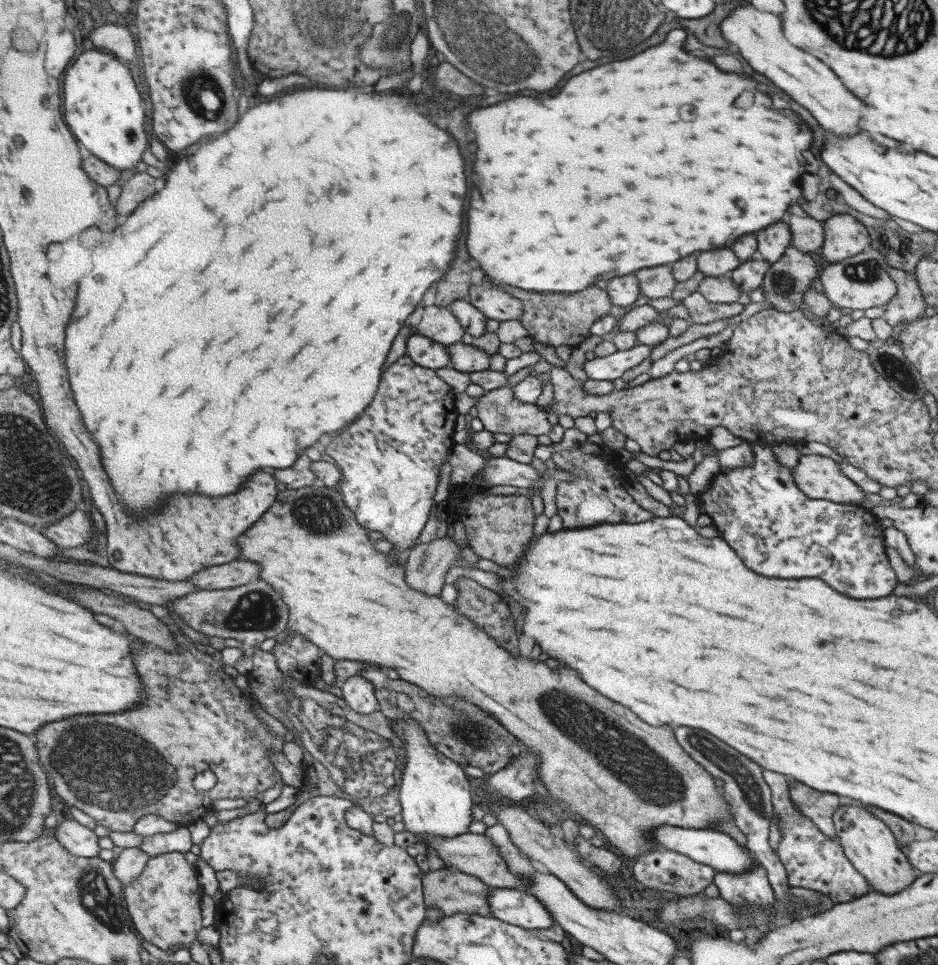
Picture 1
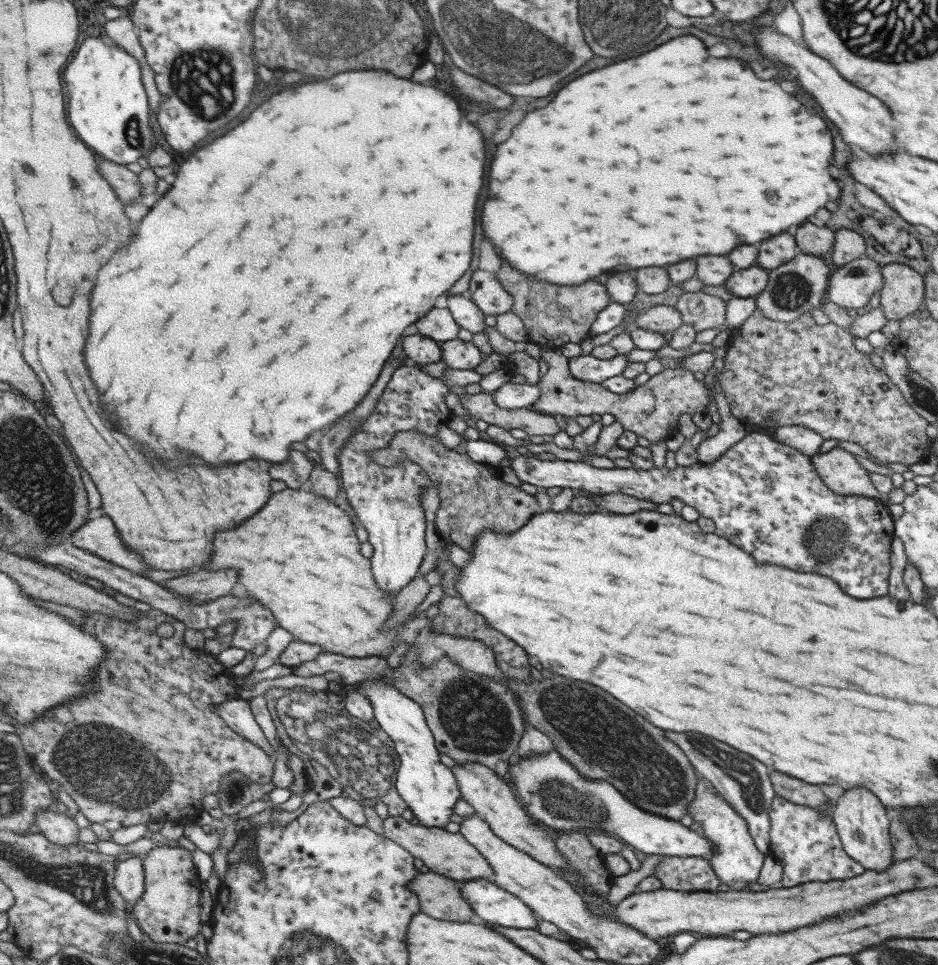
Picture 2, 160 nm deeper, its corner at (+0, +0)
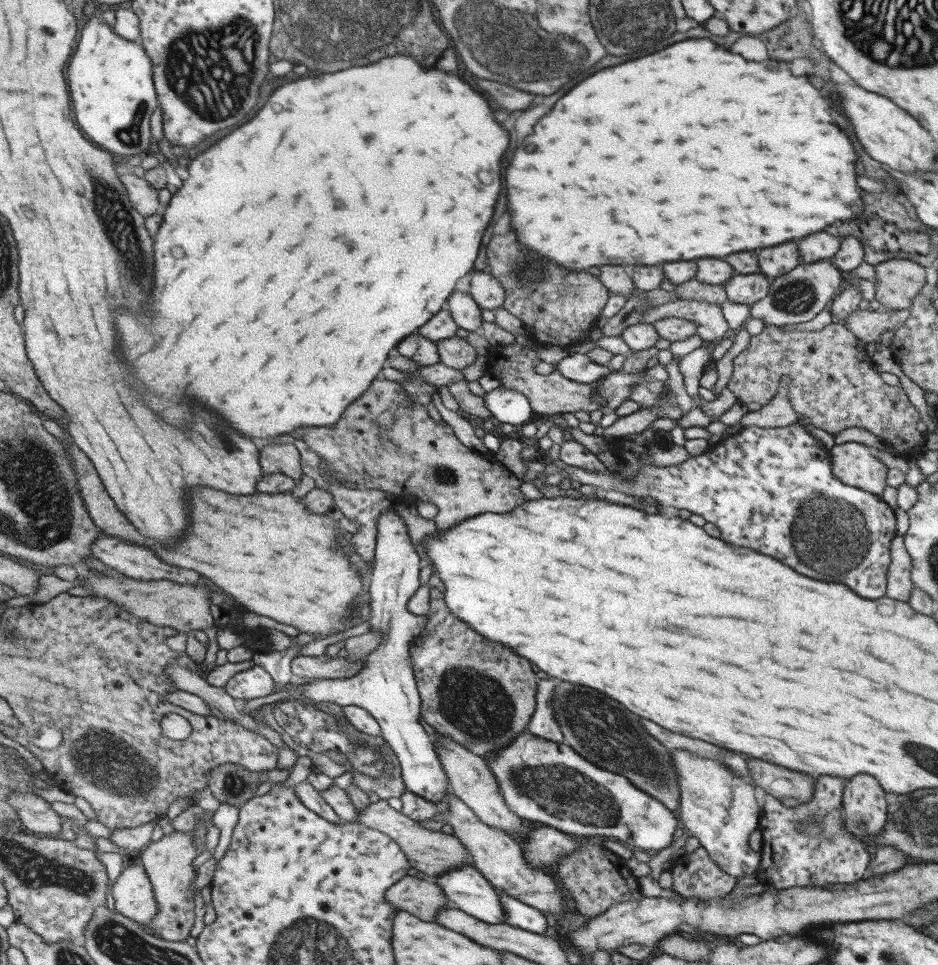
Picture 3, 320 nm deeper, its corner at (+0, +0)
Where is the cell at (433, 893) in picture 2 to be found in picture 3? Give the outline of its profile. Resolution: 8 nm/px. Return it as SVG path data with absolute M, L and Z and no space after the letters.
M410 875L387 890L386 901L425 921L435 921L445 907L453 905L434 879Z

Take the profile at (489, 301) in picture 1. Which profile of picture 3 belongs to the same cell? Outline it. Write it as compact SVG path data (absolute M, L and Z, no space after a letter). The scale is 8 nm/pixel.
M477 271L468 277L470 282L469 292L483 310L501 308L506 302L506 289L497 277L490 273Z

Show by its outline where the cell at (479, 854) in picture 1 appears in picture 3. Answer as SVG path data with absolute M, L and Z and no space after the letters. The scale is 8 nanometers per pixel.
M387 800L370 803L358 814L357 822L388 834L406 852L411 866L430 879L449 872L451 869L474 864L472 854L453 833L449 835L439 830L431 830L423 826L421 821L413 820L405 816L402 811L398 812L391 808Z

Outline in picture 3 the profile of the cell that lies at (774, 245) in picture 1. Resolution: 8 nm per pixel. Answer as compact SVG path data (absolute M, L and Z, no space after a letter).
M793 242L779 244L775 248L763 248L757 254L758 272L770 280L793 270L800 262L797 246Z

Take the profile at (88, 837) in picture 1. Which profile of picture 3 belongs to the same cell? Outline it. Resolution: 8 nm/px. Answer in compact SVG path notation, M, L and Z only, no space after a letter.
M13 793L8 803L16 808L19 823L25 831L60 837L65 818L59 816L45 798L33 793Z

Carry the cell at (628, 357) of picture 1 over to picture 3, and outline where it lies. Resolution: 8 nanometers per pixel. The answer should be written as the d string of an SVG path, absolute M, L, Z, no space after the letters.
M569 352L556 364L556 371L567 377L567 380L573 380L581 384L595 384L607 373L613 372L606 365L595 364L586 354Z

